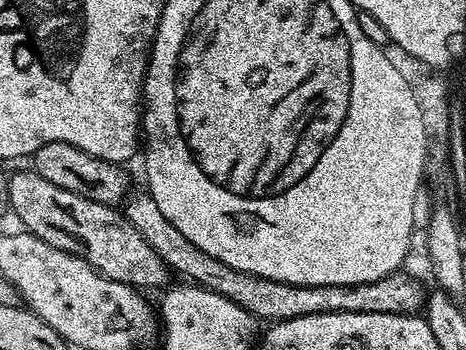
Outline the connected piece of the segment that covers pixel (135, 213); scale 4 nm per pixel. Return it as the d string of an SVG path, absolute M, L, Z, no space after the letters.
M136 192L130 193L124 199L123 213L127 221L147 240L147 244L151 244L151 248L155 248L155 252L162 258L174 275L182 274L185 277L182 279L201 286L204 290L215 292L235 304L239 304L248 314L252 314L258 320L266 318L266 323L269 324L286 322L299 316L330 314L331 312L417 314L427 301L426 291L421 291L420 284L411 275L405 274L406 272L389 274L383 280L375 280L371 284L355 284L354 286L296 286L295 284L283 284L275 280L267 280L247 272L239 272L235 268L227 268L227 264L223 264L223 260L215 260L215 256L207 256L207 252L203 252L203 248L195 248L195 244L191 244L191 240L187 240L187 236L183 236L183 232L179 232L179 228L175 228L175 224L171 224L171 220L167 220L167 216L163 216L163 212L159 212L159 204L155 204L155 200L147 192L141 192L141 194L136 194Z

